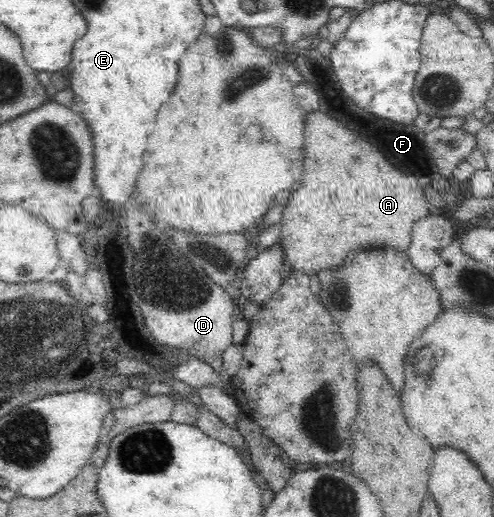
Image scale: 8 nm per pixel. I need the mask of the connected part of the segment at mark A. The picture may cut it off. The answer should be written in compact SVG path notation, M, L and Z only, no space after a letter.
M320 110L315 112L305 113L304 123L304 151L306 151L306 159L304 159L304 183L300 185L302 189L296 189L294 195L290 197L290 203L288 203L288 209L284 211L282 222L281 236L279 244L283 250L284 261L286 266L290 267L291 271L297 270L310 276L320 271L320 269L338 269L348 253L356 247L392 247L396 249L395 253L406 254L410 247L412 239L412 230L414 223L420 221L420 219L426 219L430 217L430 214L434 210L429 204L429 190L424 187L422 181L416 175L404 175L404 172L397 170L374 146L364 142L360 137L356 137L352 131L348 131L347 127L342 126L338 120L323 114Z

